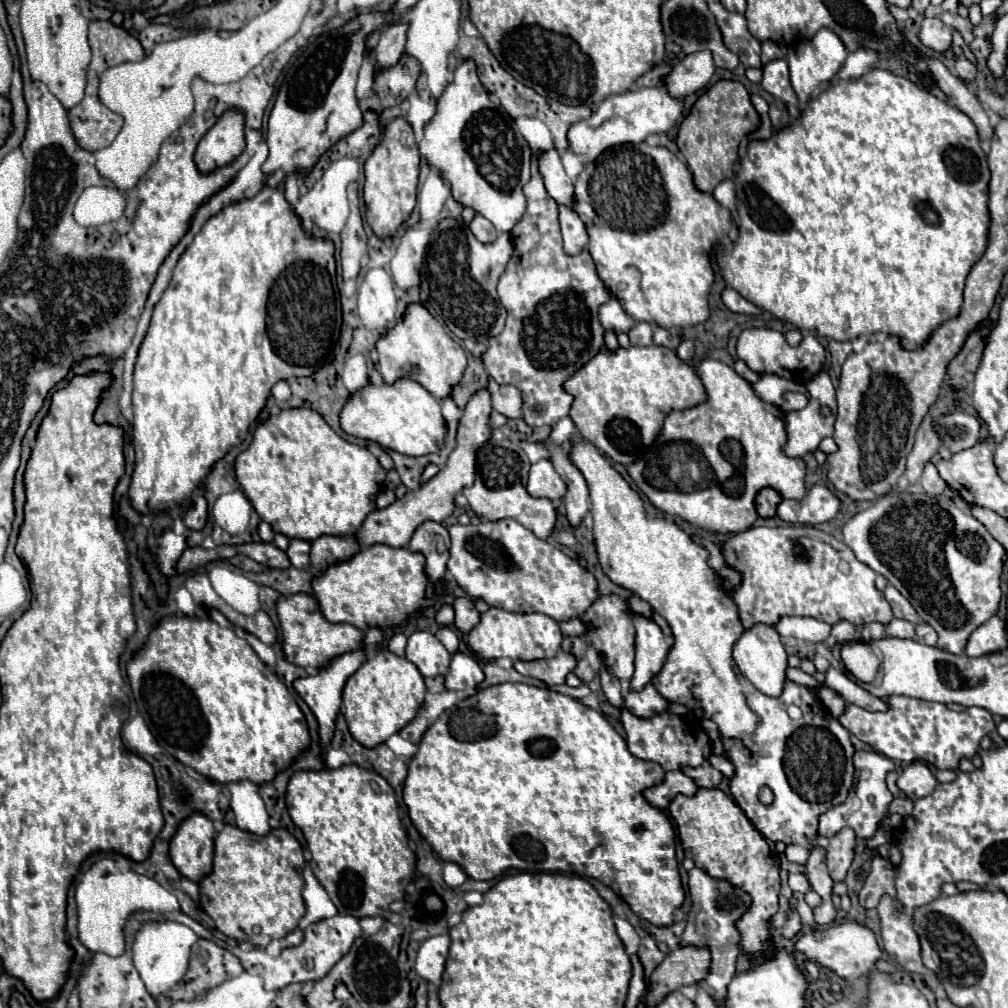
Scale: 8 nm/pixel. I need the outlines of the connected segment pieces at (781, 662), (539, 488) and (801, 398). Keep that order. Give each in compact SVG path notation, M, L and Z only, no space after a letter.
M756 624L752 630L746 630L740 640L734 646L734 660L740 668L740 672L766 696L778 698L782 694L784 682L786 682L786 668L788 668L788 654L784 650L784 644L780 642L778 632L772 626Z
M540 460L532 464L528 476L528 494L534 498L560 500L566 494L566 484L548 460Z
M786 392L784 394L784 402L782 402L782 410L784 412L794 412L794 410L802 410L808 404L808 398L800 392Z

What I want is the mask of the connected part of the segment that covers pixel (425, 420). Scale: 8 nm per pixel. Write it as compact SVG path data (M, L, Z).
M404 378L392 386L368 384L360 392L354 392L340 414L340 424L346 434L376 442L382 448L404 456L424 456L438 452L446 434L440 402L418 382Z

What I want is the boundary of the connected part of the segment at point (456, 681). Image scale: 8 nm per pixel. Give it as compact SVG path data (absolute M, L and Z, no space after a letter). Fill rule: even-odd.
M456 652L446 674L446 690L472 690L482 684L484 672L478 662L462 652Z

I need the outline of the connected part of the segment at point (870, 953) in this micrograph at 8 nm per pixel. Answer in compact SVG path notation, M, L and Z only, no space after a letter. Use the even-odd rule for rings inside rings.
M846 920L846 922L840 922L840 924L832 924L832 926L824 928L824 930L814 928L814 930L802 932L796 938L794 948L798 952L802 952L808 960L814 960L822 968L828 968L832 974L840 976L848 984L854 984L860 976L868 974L874 968L876 960L882 956L882 950L880 950L880 946L876 942L874 932L868 926L858 924L854 920Z

